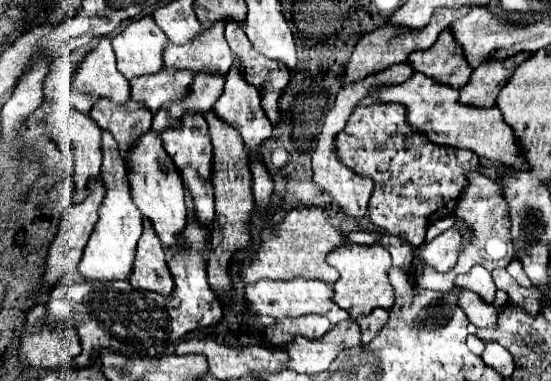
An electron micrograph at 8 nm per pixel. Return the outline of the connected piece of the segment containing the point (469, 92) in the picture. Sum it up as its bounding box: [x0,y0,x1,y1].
[460,61,510,107]

